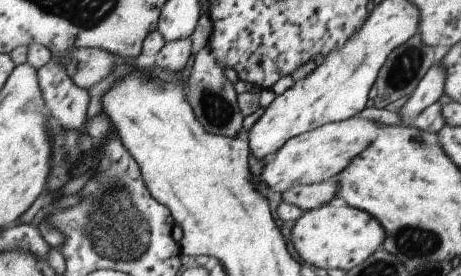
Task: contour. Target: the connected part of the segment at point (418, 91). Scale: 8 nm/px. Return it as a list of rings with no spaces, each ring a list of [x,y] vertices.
[[[439,56],[424,73],[416,89],[409,95],[398,112],[401,115],[401,125],[411,125],[411,119],[415,118],[425,107],[444,98],[445,69],[438,61],[440,61]]]

